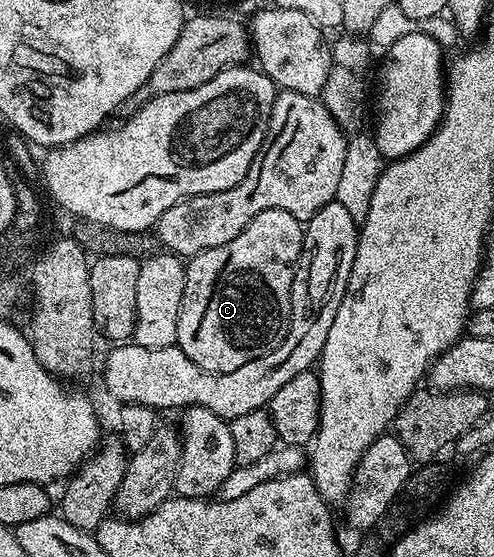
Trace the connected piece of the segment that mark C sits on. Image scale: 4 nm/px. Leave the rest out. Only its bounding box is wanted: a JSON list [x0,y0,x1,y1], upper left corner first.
[177,209,304,375]

